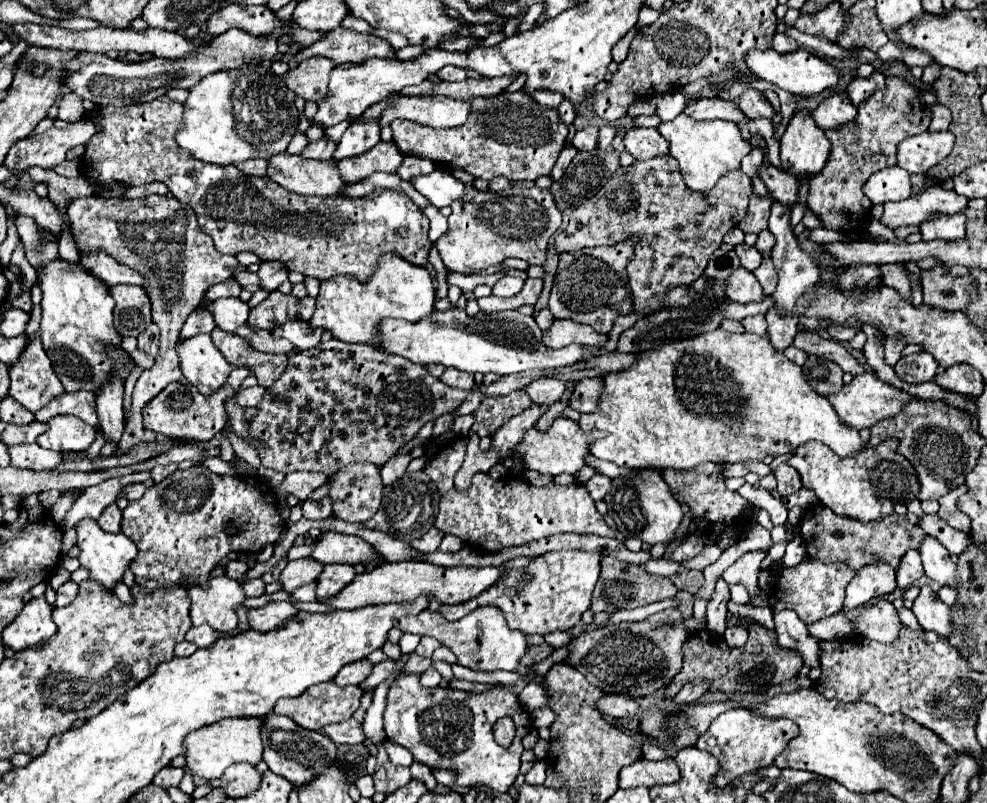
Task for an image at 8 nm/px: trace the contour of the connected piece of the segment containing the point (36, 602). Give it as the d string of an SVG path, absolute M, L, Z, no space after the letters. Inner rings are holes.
M31 598L17 620L13 620L1 634L1 640L5 646L13 648L15 652L25 650L29 646L35 646L37 642L49 640L57 628L51 618L51 606L45 602L45 598Z

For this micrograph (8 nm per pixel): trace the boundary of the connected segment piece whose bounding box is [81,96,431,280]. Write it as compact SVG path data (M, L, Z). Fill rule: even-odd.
M159 96L157 100L137 102L123 108L99 106L97 110L87 114L89 120L95 120L99 130L87 144L87 150L81 160L85 170L81 172L97 184L121 182L125 186L129 184L143 186L149 182L163 182L169 186L171 194L179 202L185 202L193 208L199 220L199 228L215 240L215 248L221 254L237 254L247 250L257 254L263 262L279 260L289 270L301 272L305 276L313 276L317 280L325 280L337 274L351 274L357 276L359 280L367 280L373 274L379 256L389 252L417 266L427 264L429 250L431 250L431 242L427 238L429 220L409 200L409 196L397 190L373 192L373 196L345 198L345 200L337 200L337 196L333 196L333 200L321 200L315 196L297 196L295 192L281 188L277 182L271 182L269 178L247 176L231 164L229 166L207 164L183 152L175 144L175 132L181 128L181 116L183 116L183 104L173 102L167 96Z

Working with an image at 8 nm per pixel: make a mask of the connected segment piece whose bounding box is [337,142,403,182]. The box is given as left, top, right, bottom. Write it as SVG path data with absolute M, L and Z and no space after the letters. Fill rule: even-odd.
M379 142L369 152L353 156L349 160L339 160L337 170L341 172L341 180L359 182L373 172L395 172L401 164L403 156L393 142Z

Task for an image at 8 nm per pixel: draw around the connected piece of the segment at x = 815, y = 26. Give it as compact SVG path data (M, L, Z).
M839 2L829 4L825 10L817 14L801 14L793 24L793 28L797 28L799 32L807 32L813 36L827 36L831 42L835 42L835 38L843 32L845 26L847 26L845 12Z

